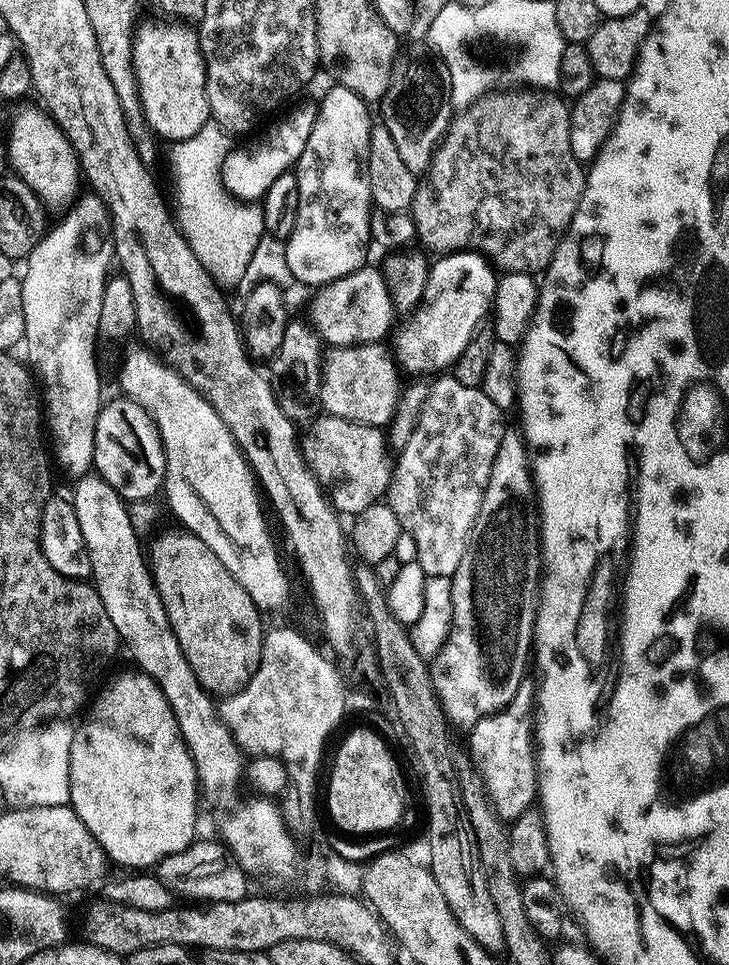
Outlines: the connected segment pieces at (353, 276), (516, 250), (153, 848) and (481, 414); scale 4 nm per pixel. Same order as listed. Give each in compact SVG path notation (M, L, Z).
M371 266L357 268L342 278L329 280L312 300L311 327L321 341L332 346L374 344L383 341L392 324L393 297L389 295L380 270Z
M514 90L514 98L502 98L502 114L496 110L490 114L490 122L486 122L484 114L466 114L461 111L457 115L457 120L448 128L448 133L444 136L441 144L435 145L431 153L432 165L428 168L425 176L419 177L416 193L412 198L410 215L413 225L416 227L418 240L425 244L430 251L435 254L451 254L453 252L463 252L465 250L475 250L483 254L497 269L505 273L527 272L529 274L540 274L547 269L552 256L556 252L557 246L564 238L564 233L572 224L572 219L576 213L576 207L580 204L580 199L584 193L584 181L586 179L585 165L576 157L574 150L570 146L570 108L563 95L552 90Z
M131 670L124 672L121 676L116 676L100 693L91 701L87 709L88 717L75 729L73 744L69 752L69 782L70 794L68 795L70 807L82 818L86 830L90 830L92 837L104 847L104 853L113 861L126 864L130 870L148 870L159 864L164 856L182 850L186 845L197 839L196 816L198 803L198 787L196 780L196 766L192 763L192 756L188 753L188 748L184 744L184 738L180 735L180 726L176 721L176 715L172 713L172 708L168 705L164 691L156 684L156 680L145 672Z
M450 374L441 375L432 384L432 389L428 392L428 397L424 400L424 405L420 408L420 417L416 420L416 425L412 428L412 433L408 436L408 441L404 444L404 449L400 452L400 457L395 457L394 467L392 468L392 479L388 481L388 490L386 493L386 503L392 509L393 514L400 519L401 529L405 533L412 535L412 540L416 543L415 559L422 566L425 577L446 576L449 578L455 577L461 571L460 563L464 557L464 551L468 549L468 537L472 535L472 527L476 524L478 518L478 510L482 506L482 498L484 491L488 485L490 478L490 470L496 461L498 454L498 446L502 442L506 431L504 425L505 413L498 406L494 406L494 402L490 402L490 398L485 394L483 387L471 388L470 386L462 386L462 382L455 380Z

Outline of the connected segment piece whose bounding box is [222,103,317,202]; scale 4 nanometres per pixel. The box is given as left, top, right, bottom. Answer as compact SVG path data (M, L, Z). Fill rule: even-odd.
M315 103L300 104L277 128L270 129L261 138L260 144L254 145L253 148L233 147L229 151L222 174L233 196L243 198L248 202L255 201L257 197L267 192L268 187L282 173L293 167L294 158L299 157L300 149L304 148L306 141L310 139L310 130L314 130L316 109L317 105Z

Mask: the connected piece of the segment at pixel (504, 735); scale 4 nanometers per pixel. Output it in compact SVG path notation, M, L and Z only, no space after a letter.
M523 698L514 699L502 711L482 717L470 730L470 736L472 736L472 760L480 771L478 780L490 805L502 821L517 820L523 812L533 807L538 796L538 769L534 757L534 728L530 723L529 701L527 704Z

